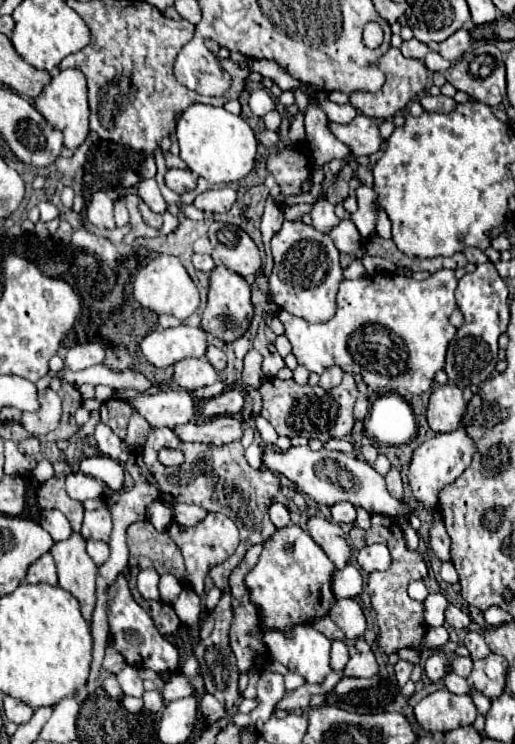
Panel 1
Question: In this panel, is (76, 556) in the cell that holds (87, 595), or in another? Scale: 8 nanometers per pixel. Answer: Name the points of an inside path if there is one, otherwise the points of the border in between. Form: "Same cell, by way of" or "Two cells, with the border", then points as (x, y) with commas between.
Same cell, by way of (79, 575)

